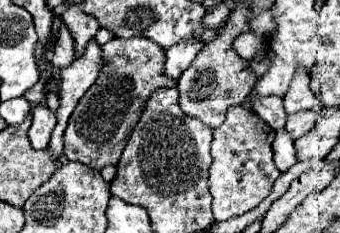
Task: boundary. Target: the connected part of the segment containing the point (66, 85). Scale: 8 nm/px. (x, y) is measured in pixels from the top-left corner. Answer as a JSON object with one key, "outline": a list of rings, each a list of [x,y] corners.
{"outline":[[[91,39],[87,43],[87,49],[83,51],[83,57],[75,59],[71,65],[61,69],[61,85],[59,85],[59,101],[61,107],[55,113],[57,115],[57,125],[51,135],[49,149],[53,157],[63,161],[63,131],[69,119],[69,113],[73,113],[77,101],[85,95],[85,91],[93,85],[95,77],[99,75],[103,67],[103,55],[101,55],[101,45]]]}

